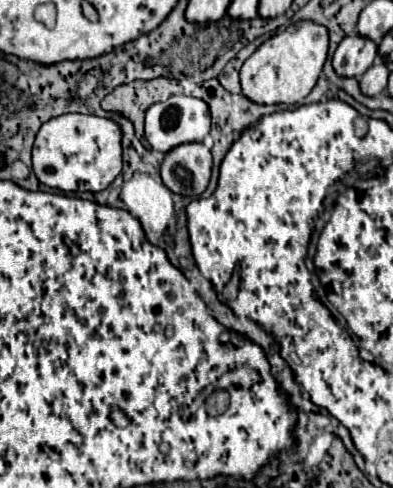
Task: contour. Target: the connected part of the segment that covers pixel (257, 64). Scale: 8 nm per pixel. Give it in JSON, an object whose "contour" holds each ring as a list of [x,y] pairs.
{"contour":[[[299,20],[281,34],[263,42],[241,68],[241,88],[247,98],[261,104],[297,104],[317,84],[329,50],[329,30],[311,20]]]}

